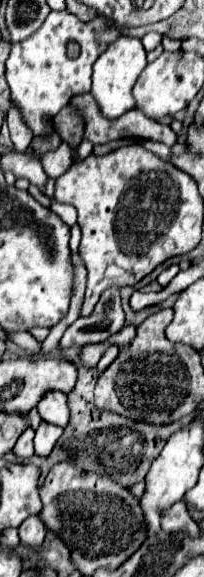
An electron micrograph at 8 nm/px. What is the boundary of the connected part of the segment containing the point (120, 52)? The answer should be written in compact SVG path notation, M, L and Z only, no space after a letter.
M121 36L117 38L113 44L109 44L109 48L97 58L97 62L93 64L93 88L91 94L95 96L95 100L99 102L101 112L107 118L119 118L121 114L129 112L135 108L135 100L133 100L133 86L141 74L141 70L147 66L145 60L145 50L139 38L129 38L129 36Z

